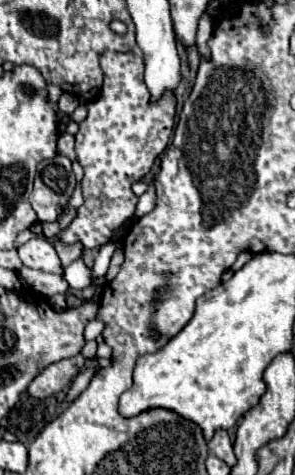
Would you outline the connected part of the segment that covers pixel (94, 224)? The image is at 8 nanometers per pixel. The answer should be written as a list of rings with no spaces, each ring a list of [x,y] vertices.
[[[105,52],[101,56],[101,68],[103,68],[103,86],[101,96],[95,102],[87,104],[87,118],[79,124],[79,132],[75,136],[75,152],[77,160],[85,170],[81,188],[85,204],[79,208],[77,218],[71,222],[67,230],[61,232],[63,242],[73,244],[79,240],[83,248],[99,248],[111,240],[111,236],[121,228],[125,220],[129,220],[135,214],[137,196],[133,194],[131,186],[139,182],[155,164],[157,156],[167,148],[169,136],[173,132],[173,116],[175,116],[175,96],[165,94],[159,102],[151,102],[151,94],[147,92],[147,86],[143,84],[143,56],[141,52]]]

